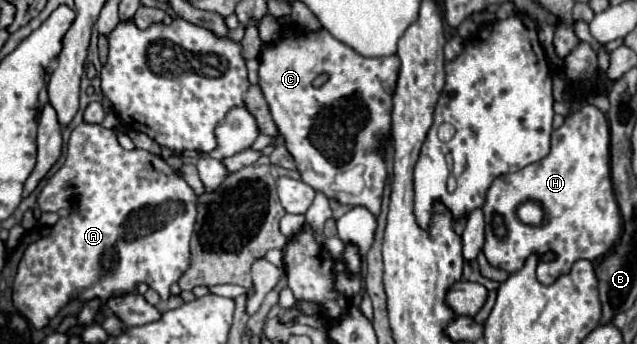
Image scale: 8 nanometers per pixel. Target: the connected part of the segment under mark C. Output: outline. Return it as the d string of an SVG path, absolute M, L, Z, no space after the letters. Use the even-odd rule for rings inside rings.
M294 26L292 28L286 28L282 32L282 40L272 44L272 46L262 46L262 52L260 52L260 88L264 92L264 98L270 106L270 112L272 112L272 118L278 126L278 130L282 132L284 140L286 140L286 148L288 152L294 156L296 160L296 166L298 166L298 172L302 176L302 180L312 186L316 192L322 192L328 200L336 200L340 204L348 204L348 206L364 206L368 208L376 218L380 216L380 204L382 204L382 190L384 190L384 184L386 184L386 176L388 176L388 164L384 162L384 158L378 154L378 146L380 146L380 136L390 132L390 114L392 114L392 92L396 88L396 76L398 76L398 70L400 70L400 60L396 54L392 56L382 56L382 58L366 58L362 54L358 54L356 50L352 50L350 46L346 46L344 42L336 40L328 30L318 30L318 32L312 32L312 34L304 34L304 32L296 32L294 34ZM320 74L326 74L328 80L320 86L320 88L314 88L312 82L316 76Z

